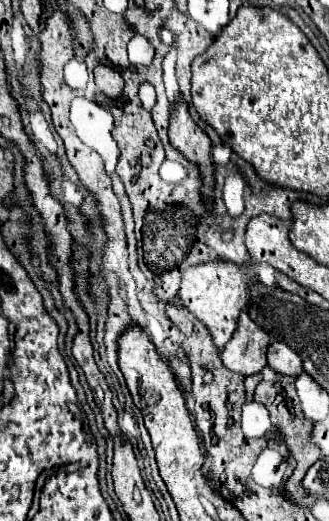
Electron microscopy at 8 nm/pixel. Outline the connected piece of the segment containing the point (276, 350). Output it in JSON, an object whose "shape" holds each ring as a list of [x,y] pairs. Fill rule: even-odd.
{"shape":[[[271,342],[267,350],[267,364],[283,376],[299,376],[303,372],[301,368],[301,358],[297,356],[295,350],[291,350],[285,342]]]}

